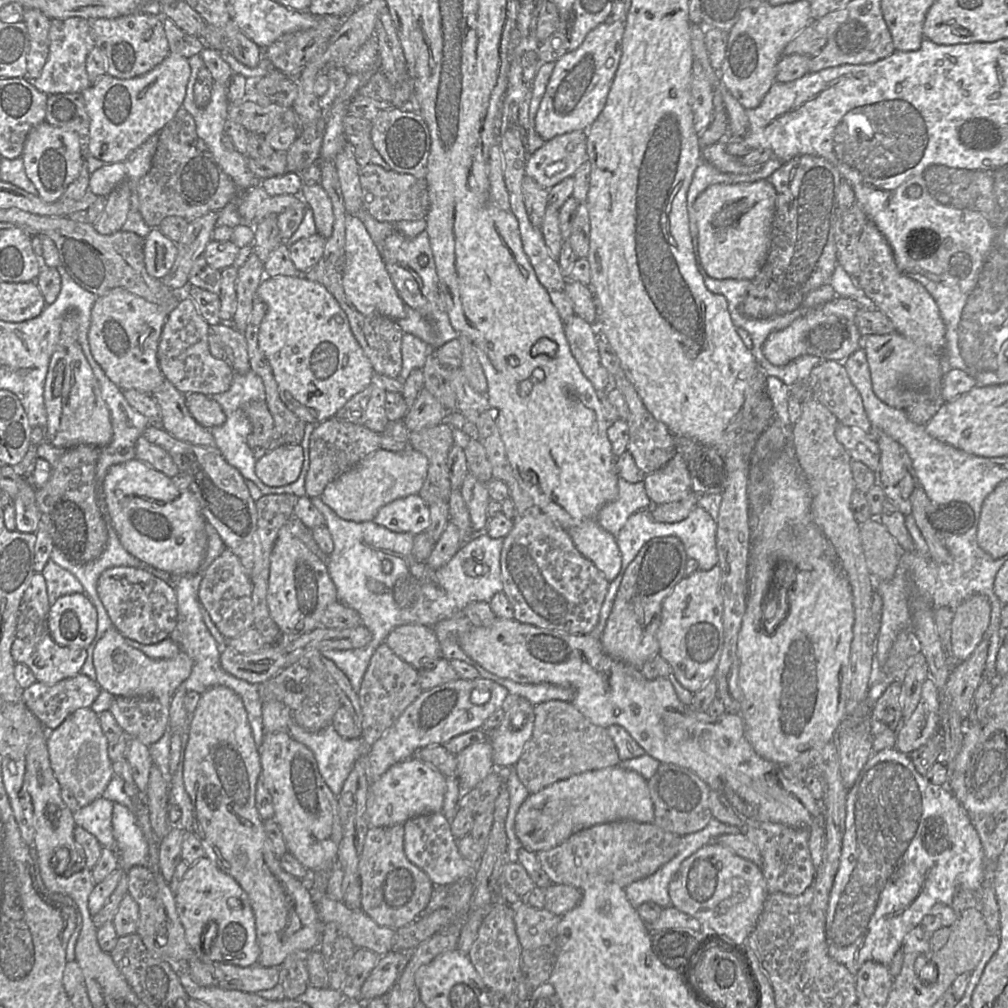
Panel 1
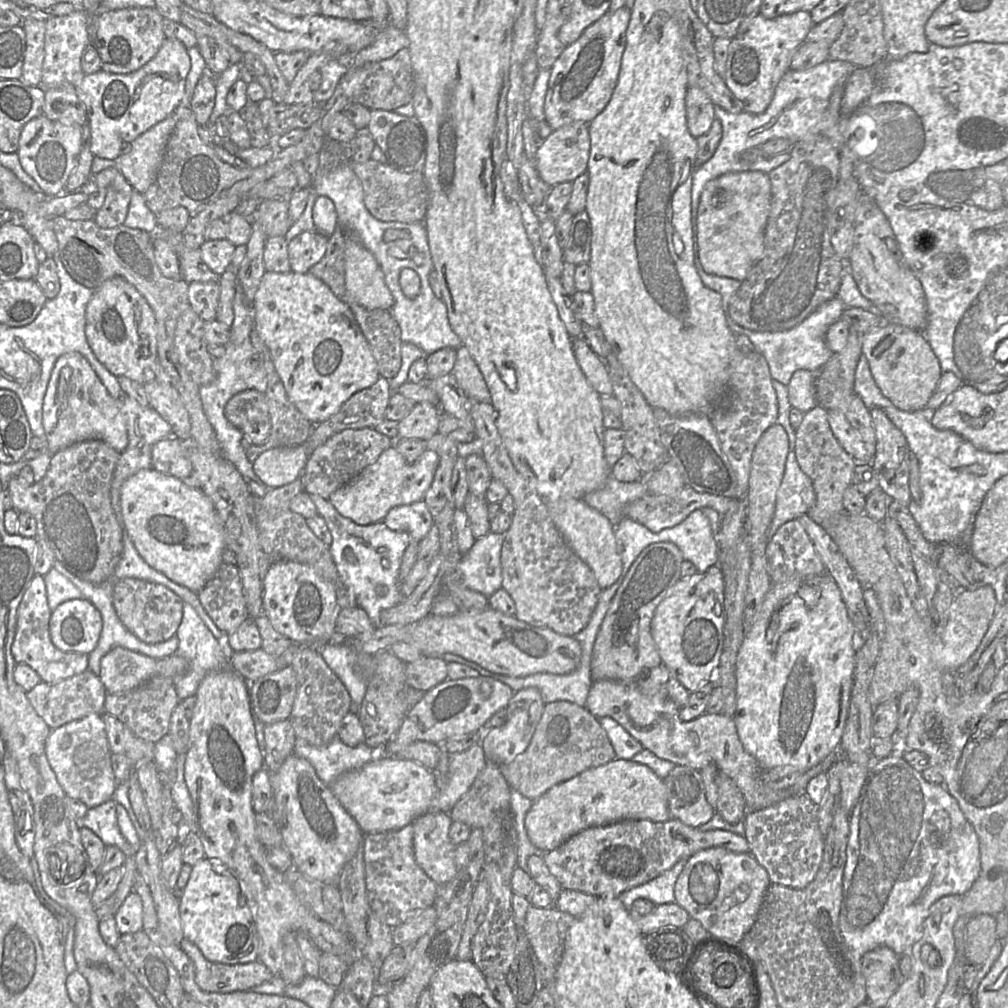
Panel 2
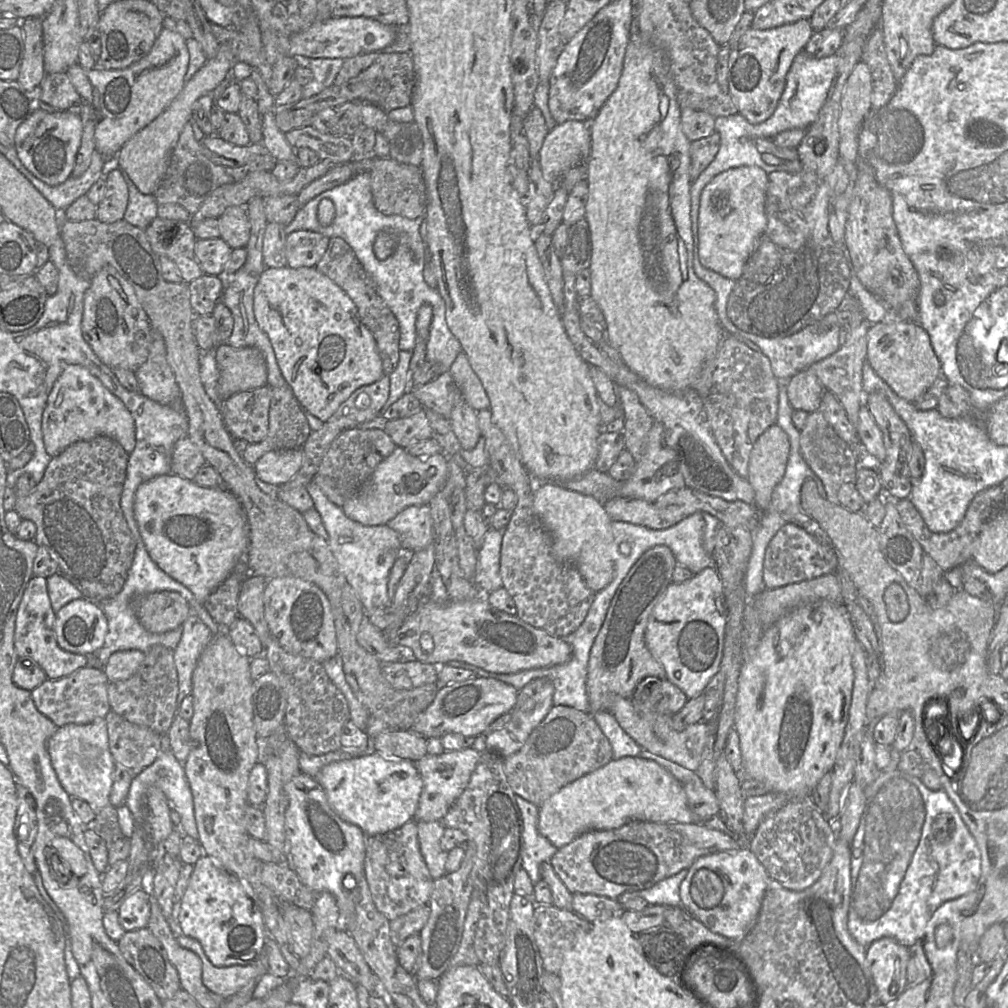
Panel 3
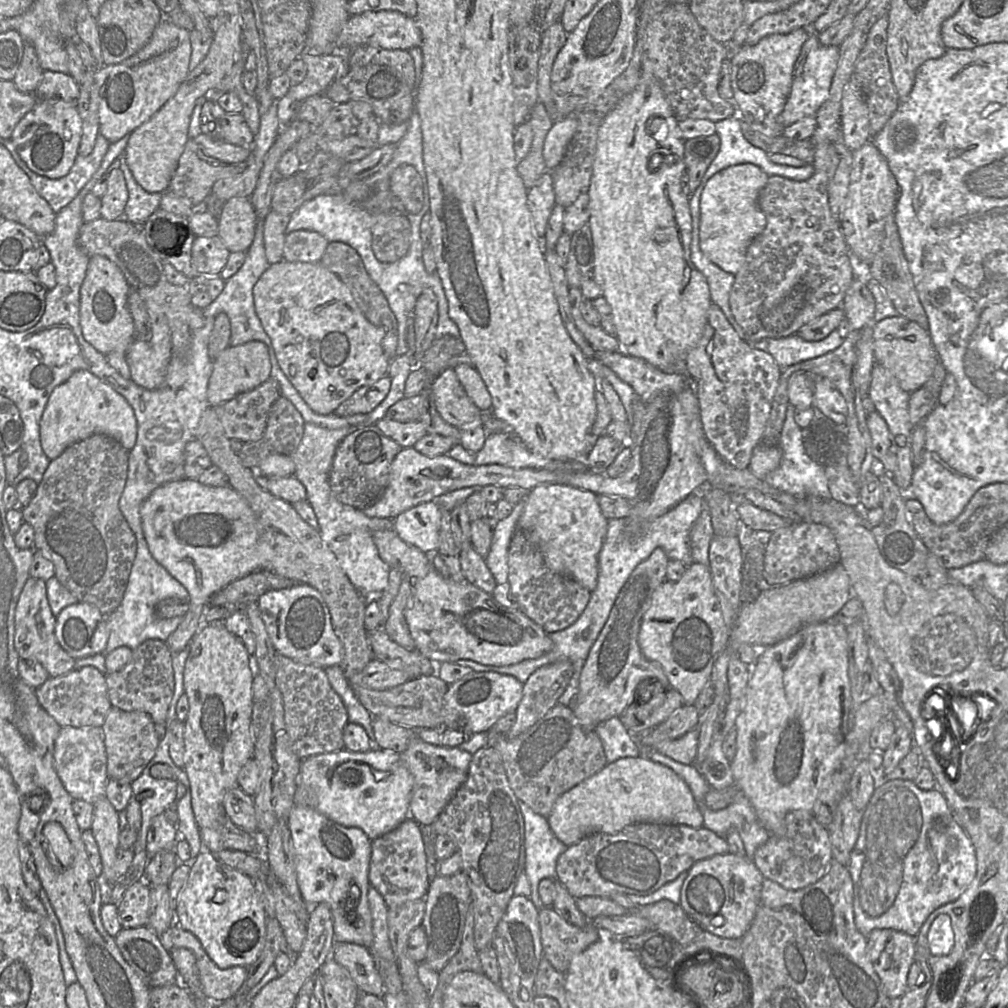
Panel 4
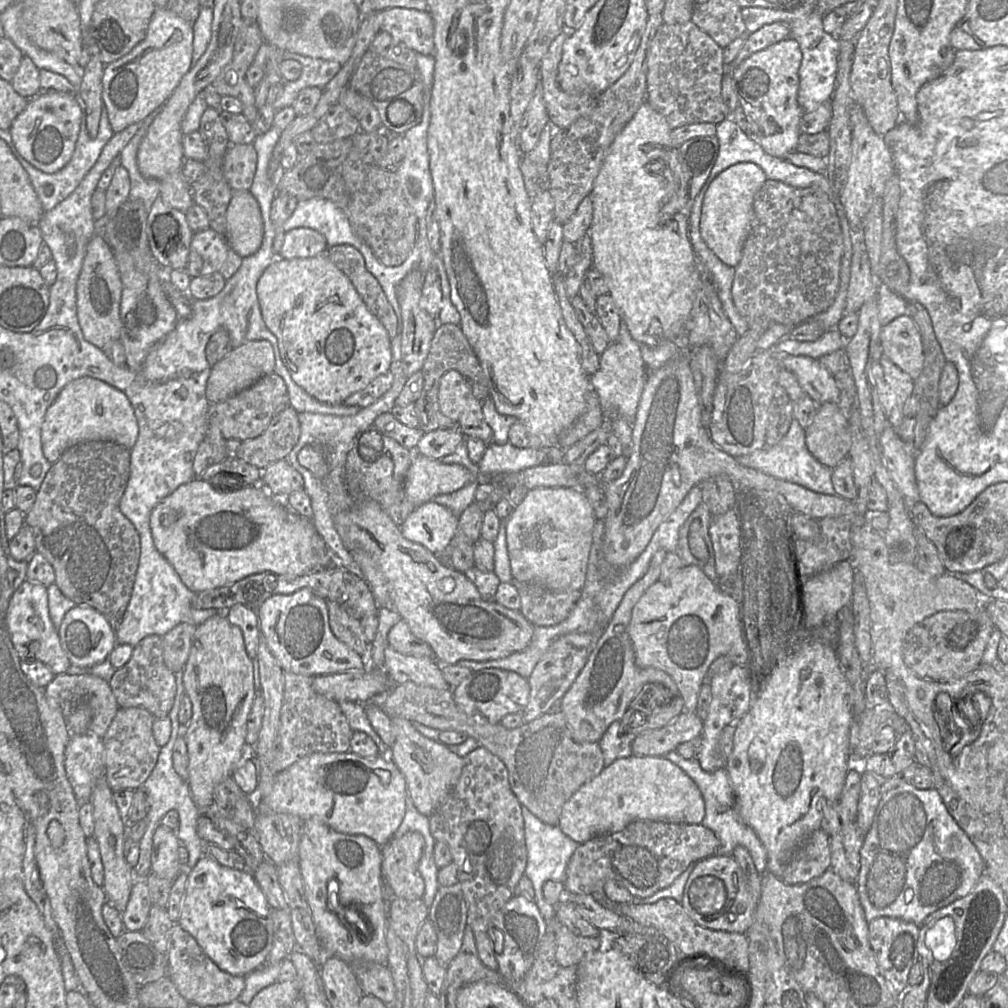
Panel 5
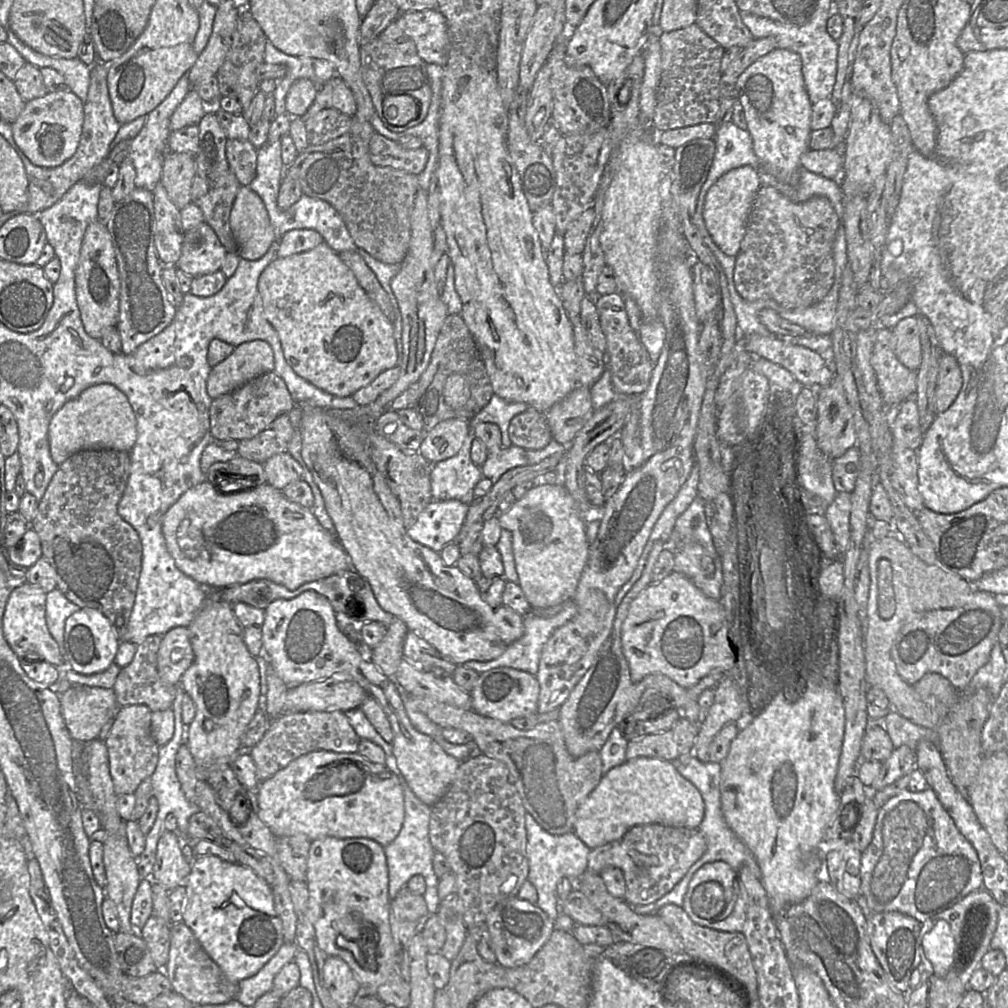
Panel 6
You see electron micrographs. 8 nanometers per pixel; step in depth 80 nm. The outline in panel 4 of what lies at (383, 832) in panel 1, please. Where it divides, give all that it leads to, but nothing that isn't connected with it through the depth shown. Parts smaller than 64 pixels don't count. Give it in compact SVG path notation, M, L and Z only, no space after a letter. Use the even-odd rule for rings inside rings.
M407 818L397 828L374 840L371 840L371 857L369 864L369 882L383 897L387 907L397 906L409 901L426 897L430 882L426 871L427 857L421 826L413 818Z

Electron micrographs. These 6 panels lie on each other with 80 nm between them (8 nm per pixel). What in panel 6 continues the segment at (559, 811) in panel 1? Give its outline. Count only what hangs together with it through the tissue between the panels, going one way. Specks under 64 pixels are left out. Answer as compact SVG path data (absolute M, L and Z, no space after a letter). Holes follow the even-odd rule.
M638 757L626 760L604 774L596 788L585 798L576 811L573 832L590 849L620 839L630 828L645 824L662 824L680 828L698 828L704 817L704 801L697 788L686 780L672 761Z

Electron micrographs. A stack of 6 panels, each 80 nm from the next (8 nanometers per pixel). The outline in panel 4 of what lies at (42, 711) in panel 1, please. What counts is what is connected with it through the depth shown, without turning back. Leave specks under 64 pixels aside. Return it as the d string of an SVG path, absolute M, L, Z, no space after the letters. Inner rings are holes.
M84 666L62 676L50 677L35 689L35 694L42 708L61 727L102 727L112 707L108 697L106 675L93 666Z

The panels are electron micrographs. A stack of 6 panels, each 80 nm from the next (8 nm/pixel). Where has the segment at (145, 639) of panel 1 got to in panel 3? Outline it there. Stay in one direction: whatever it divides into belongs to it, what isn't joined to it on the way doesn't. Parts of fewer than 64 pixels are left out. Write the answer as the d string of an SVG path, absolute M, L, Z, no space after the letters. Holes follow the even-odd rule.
M171 591L136 595L131 600L131 607L144 629L153 634L181 627L190 612L187 601Z

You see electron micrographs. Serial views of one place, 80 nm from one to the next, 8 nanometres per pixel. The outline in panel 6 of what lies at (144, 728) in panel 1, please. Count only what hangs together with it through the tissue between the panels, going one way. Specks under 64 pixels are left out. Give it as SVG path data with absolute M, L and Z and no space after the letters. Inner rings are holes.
M150 635L137 646L133 660L121 668L113 686L117 703L127 705L146 705L152 712L164 711L172 707L177 695L177 685L161 679L157 669L157 653L163 635Z

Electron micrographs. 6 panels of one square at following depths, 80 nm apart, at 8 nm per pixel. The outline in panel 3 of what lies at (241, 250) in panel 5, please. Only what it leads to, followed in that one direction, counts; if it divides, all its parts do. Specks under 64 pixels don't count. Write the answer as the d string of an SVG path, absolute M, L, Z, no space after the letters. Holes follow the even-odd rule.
M230 206L218 218L220 238L231 249L245 248L250 238L250 222L245 206Z

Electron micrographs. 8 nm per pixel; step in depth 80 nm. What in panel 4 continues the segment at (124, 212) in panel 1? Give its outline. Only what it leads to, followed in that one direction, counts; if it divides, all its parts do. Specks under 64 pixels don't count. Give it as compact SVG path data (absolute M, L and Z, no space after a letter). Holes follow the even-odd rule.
M117 168L108 174L107 190L101 197L100 217L108 221L124 218L127 201L128 190L124 174Z

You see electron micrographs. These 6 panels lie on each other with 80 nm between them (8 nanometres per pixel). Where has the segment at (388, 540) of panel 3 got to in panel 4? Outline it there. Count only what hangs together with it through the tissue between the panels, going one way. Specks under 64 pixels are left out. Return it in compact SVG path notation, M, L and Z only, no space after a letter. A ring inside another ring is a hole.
M305 423L303 438L297 449L291 454L295 462L296 470L294 476L305 486L307 501L312 506L318 521L318 530L323 541L336 556L340 567L349 578L354 587L363 595L367 601L375 599L388 585L390 567L379 556L378 549L373 541L373 534L377 531L394 529L393 519L370 518L363 510L341 503L329 484L329 472L338 445L341 441L356 428L327 429L312 423Z

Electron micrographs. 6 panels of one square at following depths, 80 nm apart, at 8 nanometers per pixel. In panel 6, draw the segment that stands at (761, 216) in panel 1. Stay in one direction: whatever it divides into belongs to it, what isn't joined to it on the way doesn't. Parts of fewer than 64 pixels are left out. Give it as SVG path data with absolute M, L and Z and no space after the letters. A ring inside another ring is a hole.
M744 165L722 175L706 194L703 209L705 227L714 243L728 256L736 257L740 251L753 201L763 184L762 172Z

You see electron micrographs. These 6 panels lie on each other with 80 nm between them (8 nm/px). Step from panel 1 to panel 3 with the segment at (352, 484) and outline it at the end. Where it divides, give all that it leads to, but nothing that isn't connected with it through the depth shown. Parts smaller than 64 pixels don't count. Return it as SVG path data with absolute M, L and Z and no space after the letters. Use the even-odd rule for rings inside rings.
M396 446L393 453L378 464L359 491L341 508L348 518L365 526L385 525L408 506L428 504L444 488L447 479L448 458L443 453L416 457L405 448Z

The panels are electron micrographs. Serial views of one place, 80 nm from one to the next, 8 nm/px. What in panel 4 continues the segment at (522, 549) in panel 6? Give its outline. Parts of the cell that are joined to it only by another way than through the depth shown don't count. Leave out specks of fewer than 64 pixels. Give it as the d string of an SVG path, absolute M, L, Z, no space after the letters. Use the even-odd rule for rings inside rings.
M559 483L537 485L524 498L517 528L538 548L552 572L575 580L589 592L596 588L598 555L607 532L607 519L601 512L597 495Z

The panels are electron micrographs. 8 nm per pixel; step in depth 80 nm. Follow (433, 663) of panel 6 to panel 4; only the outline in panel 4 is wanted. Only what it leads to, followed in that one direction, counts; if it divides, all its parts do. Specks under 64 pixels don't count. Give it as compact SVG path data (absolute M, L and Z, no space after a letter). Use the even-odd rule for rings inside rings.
M403 576L398 594L389 608L388 619L383 625L389 638L409 651L415 650L415 643L410 635L404 612L412 597L412 592L410 578Z

